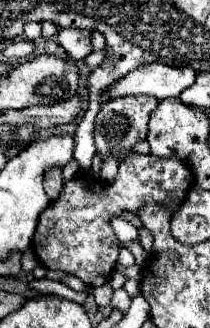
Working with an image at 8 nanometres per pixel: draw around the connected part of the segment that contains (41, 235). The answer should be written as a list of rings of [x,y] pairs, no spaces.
[[[129,153],[125,159],[119,161],[119,171],[113,183],[107,185],[107,181],[93,181],[91,171],[79,171],[69,183],[63,185],[61,195],[41,211],[41,219],[37,223],[37,231],[33,235],[33,251],[37,259],[53,271],[65,271],[75,277],[79,277],[87,287],[99,287],[109,281],[115,265],[117,265],[117,255],[119,255],[119,239],[111,229],[111,219],[121,217],[125,211],[139,215],[139,207],[145,203],[157,203],[165,205],[171,215],[179,211],[181,203],[187,199],[189,189],[193,187],[193,173],[189,171],[189,163],[183,163],[181,159],[159,159],[153,155],[139,155],[139,153]]]

